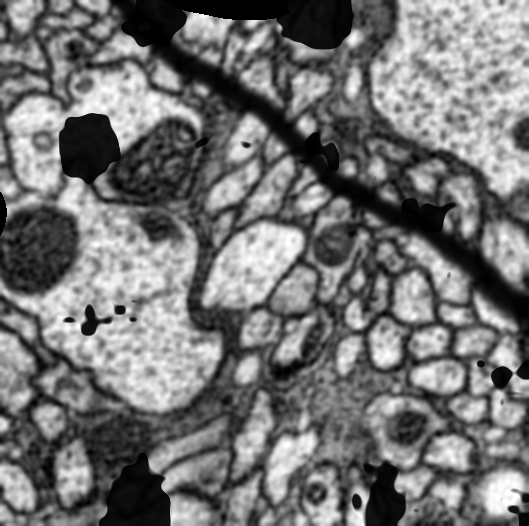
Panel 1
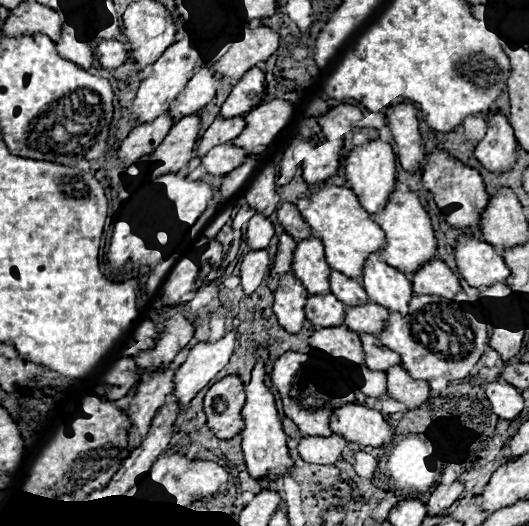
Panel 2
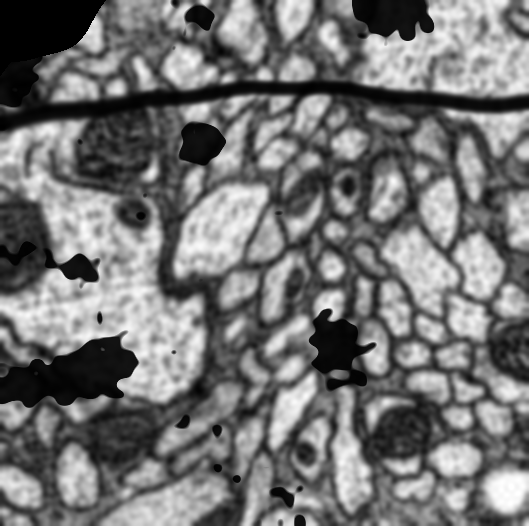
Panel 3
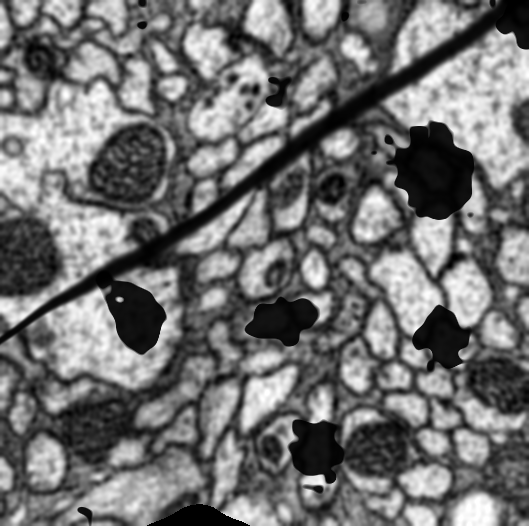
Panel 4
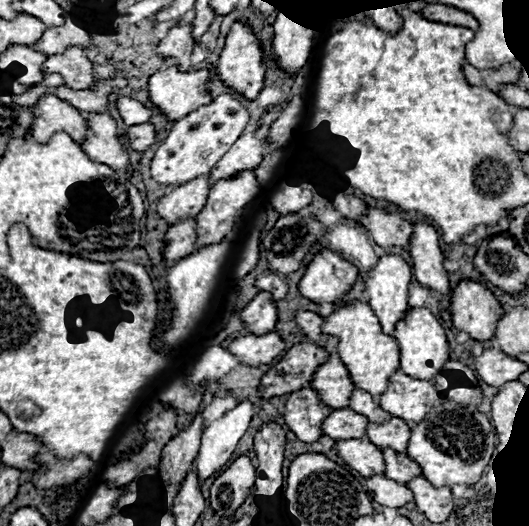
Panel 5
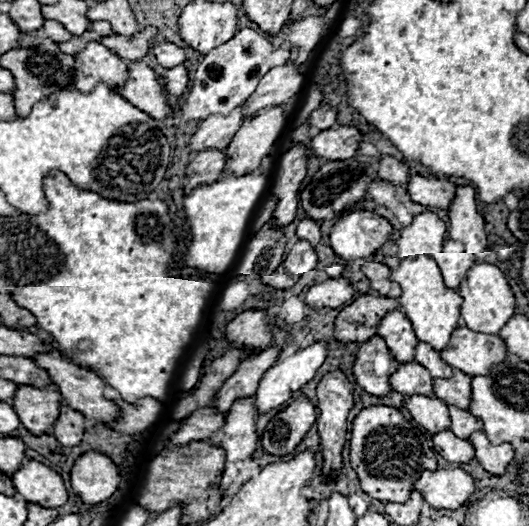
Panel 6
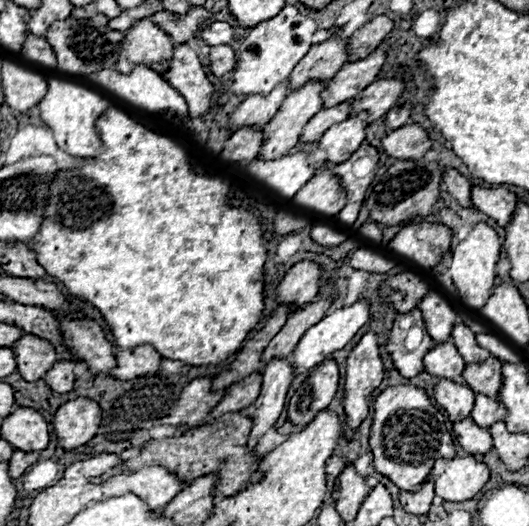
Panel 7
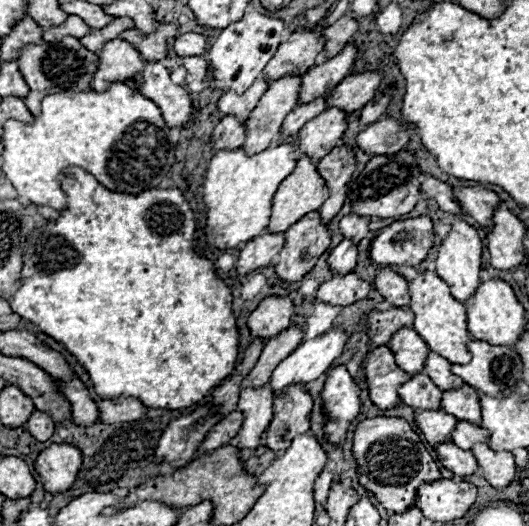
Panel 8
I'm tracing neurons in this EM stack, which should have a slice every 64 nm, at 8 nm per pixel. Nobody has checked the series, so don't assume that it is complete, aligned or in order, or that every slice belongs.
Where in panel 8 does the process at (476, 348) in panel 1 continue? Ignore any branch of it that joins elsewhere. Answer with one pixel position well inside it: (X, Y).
(465, 404)

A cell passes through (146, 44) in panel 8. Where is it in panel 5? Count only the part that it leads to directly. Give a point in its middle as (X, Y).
(96, 101)

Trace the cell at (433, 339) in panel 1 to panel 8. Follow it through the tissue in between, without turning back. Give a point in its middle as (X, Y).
(419, 393)

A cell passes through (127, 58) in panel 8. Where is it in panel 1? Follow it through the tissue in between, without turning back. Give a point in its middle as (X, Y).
(122, 46)

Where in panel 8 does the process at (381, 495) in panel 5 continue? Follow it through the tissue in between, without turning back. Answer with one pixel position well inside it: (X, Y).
(464, 464)

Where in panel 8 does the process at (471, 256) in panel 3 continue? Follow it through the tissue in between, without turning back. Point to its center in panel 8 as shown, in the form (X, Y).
(495, 315)

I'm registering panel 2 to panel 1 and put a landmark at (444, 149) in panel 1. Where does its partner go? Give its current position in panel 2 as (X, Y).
(349, 94)

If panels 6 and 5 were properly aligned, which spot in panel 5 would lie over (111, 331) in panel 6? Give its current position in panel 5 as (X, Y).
(61, 396)

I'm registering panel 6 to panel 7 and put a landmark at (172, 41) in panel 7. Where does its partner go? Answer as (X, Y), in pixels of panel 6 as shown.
(133, 64)

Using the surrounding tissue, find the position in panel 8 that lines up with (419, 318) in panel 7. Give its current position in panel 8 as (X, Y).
(385, 352)

